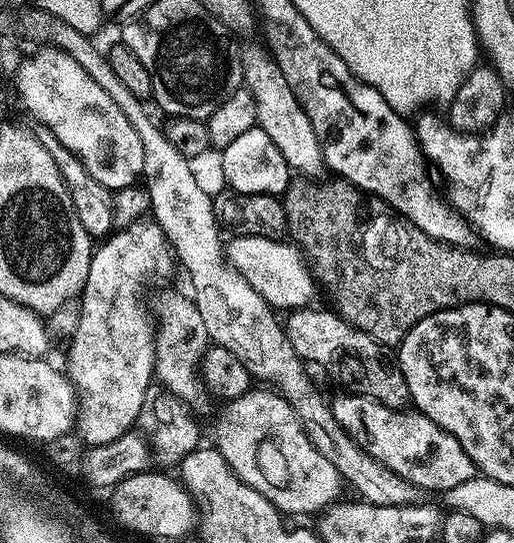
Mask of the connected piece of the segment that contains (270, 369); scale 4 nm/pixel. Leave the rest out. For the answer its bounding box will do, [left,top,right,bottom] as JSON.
[120,99,422,507]

